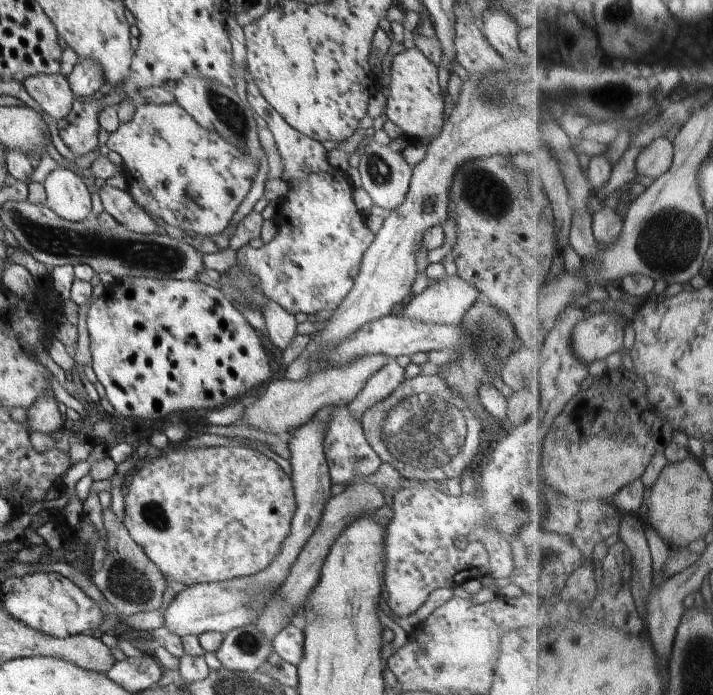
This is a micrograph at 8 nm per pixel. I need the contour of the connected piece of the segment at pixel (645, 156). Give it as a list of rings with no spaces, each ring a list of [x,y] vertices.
[[[666,136],[658,138],[640,156],[639,168],[641,174],[659,179],[674,166],[676,153],[675,141],[672,142]]]

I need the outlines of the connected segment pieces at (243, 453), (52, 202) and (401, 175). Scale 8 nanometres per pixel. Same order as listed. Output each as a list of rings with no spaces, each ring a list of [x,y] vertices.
[[[242,446],[178,448],[178,450],[172,450],[169,455],[166,451],[166,454],[154,460],[145,459],[140,462],[138,472],[130,480],[124,504],[123,523],[130,536],[142,548],[144,554],[158,566],[168,581],[186,587],[204,582],[232,580],[233,577],[250,576],[264,570],[276,558],[276,554],[280,554],[284,538],[290,534],[290,526],[296,510],[292,479],[284,472],[280,464],[258,450]]]
[[[58,167],[44,181],[47,205],[70,222],[82,222],[92,216],[90,192],[82,179],[70,169]]]
[[[370,141],[364,148],[364,154],[360,156],[358,170],[362,188],[366,190],[374,205],[391,211],[404,202],[409,190],[412,166],[402,157],[401,152],[392,150],[390,145]]]

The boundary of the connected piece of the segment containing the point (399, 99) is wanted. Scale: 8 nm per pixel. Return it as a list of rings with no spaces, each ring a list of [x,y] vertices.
[[[416,47],[405,49],[391,62],[386,114],[388,121],[400,128],[411,144],[421,143],[423,138],[436,138],[446,122],[444,96],[438,85],[438,67],[432,64]]]

